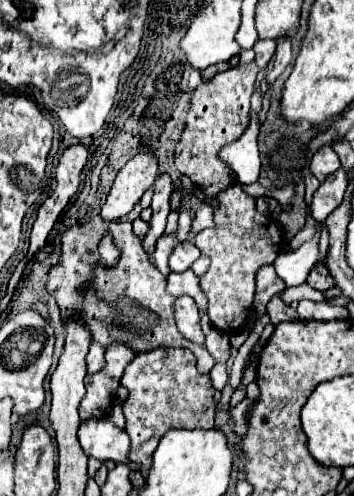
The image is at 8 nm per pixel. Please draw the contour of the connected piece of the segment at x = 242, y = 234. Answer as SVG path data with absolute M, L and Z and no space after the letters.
M234 184L234 186L226 188L226 190L222 190L216 198L220 202L220 208L214 210L214 226L198 232L196 238L194 238L194 244L198 246L198 250L202 254L206 254L210 258L210 268L200 278L200 288L208 298L208 318L210 318L212 326L216 326L220 332L234 334L240 328L244 328L244 324L248 320L248 312L250 312L250 306L252 306L252 300L254 300L254 286L256 286L254 276L256 276L256 270L260 266L264 266L264 264L272 264L276 260L276 256L280 254L282 230L280 230L278 222L274 222L274 220L262 222L260 214L254 208L254 202L252 202L256 200L248 194L244 194L240 184Z

